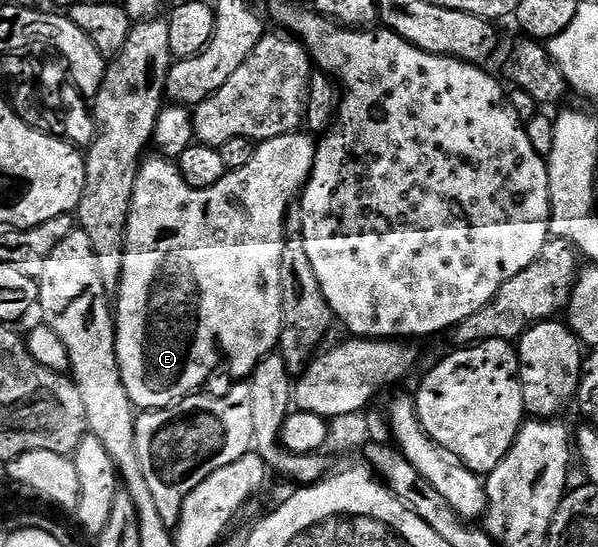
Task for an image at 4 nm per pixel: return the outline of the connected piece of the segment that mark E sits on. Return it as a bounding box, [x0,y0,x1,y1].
[115,132,317,411]

